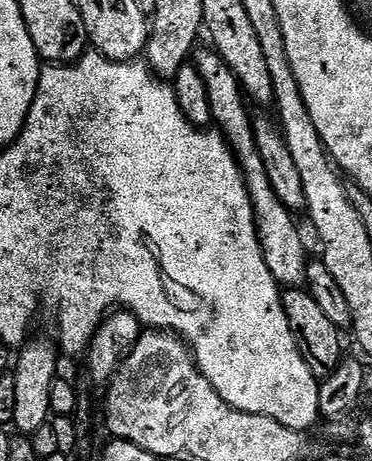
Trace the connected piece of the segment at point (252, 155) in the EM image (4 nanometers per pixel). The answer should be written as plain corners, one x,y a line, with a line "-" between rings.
213,50
207,52
199,51
196,56
196,63
200,70
200,78
204,78
204,86
208,86
208,102
212,104
211,121
216,125
217,131
226,139
229,151
234,153
237,167
242,169
244,183
248,186
248,194
250,195
250,206
252,215
256,222
256,230
258,231
258,246
264,254
264,266
266,272
272,274
275,285
287,288
301,288
306,284
306,267
308,256
306,256
306,244
302,241
302,232
298,229
295,213
284,206
284,202
280,202
280,198
276,194
276,190
272,186
272,182
268,182
268,174
264,170
264,162
260,158
260,150
256,150
256,138
254,137
254,122
252,112
246,109
248,105
247,97
242,91
242,83
236,78
236,74
232,74
232,70
224,62
224,58
219,56

